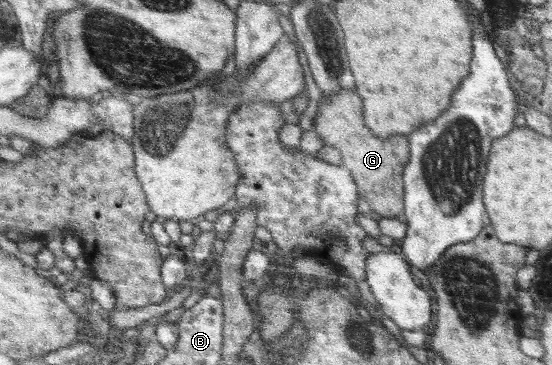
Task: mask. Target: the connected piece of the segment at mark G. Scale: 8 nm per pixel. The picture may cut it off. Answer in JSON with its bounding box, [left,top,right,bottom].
[313,91,411,224]

